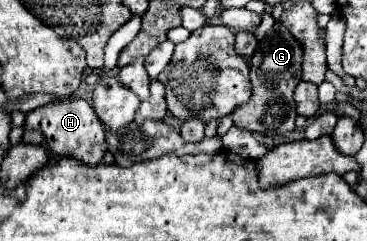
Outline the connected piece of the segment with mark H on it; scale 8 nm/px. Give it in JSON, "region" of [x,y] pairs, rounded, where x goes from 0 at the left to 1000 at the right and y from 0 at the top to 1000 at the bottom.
{"region":[[[174,411],[147,419],[131,436],[114,436],[71,477],[71,527],[104,535],[125,568],[125,602],[142,635],[163,651],[202,651],[229,668],[234,685],[262,685],[278,668],[278,643],[289,635],[289,585],[283,585],[283,527],[267,494],[256,444],[229,411]]]}

